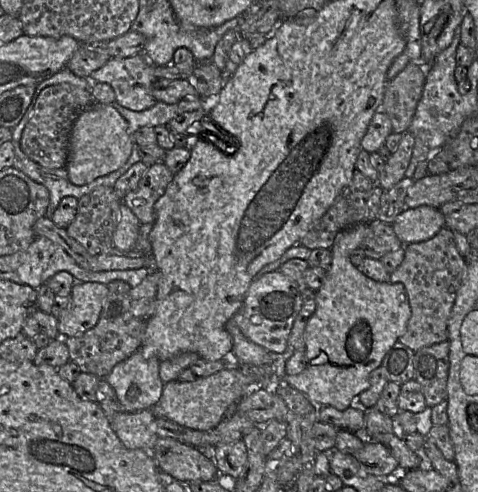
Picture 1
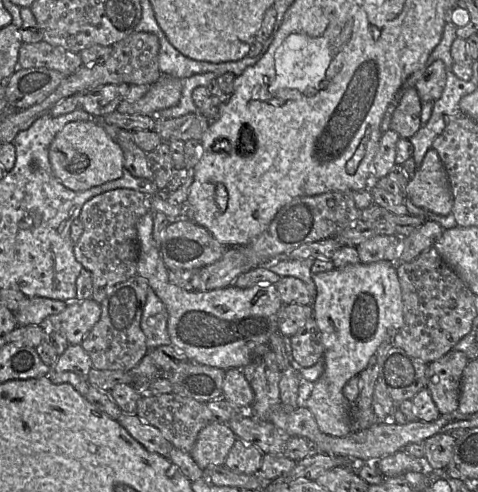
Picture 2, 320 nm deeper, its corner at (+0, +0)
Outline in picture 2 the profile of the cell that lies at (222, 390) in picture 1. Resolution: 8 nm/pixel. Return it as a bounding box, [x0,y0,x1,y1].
[298,261,404,437]

